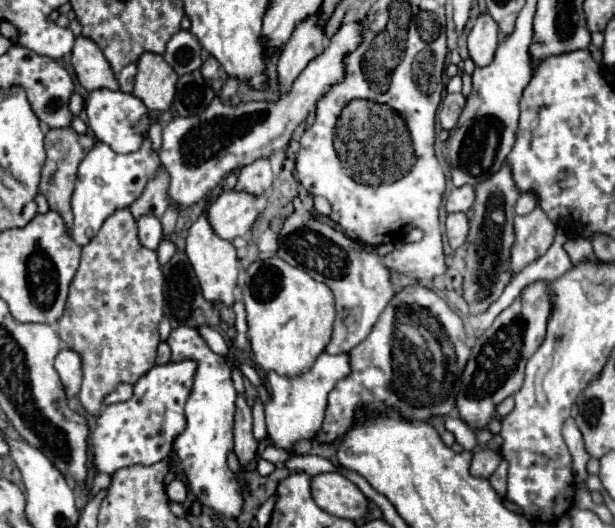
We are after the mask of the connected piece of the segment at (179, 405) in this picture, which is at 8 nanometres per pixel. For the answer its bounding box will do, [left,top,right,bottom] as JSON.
[91,360,195,474]

